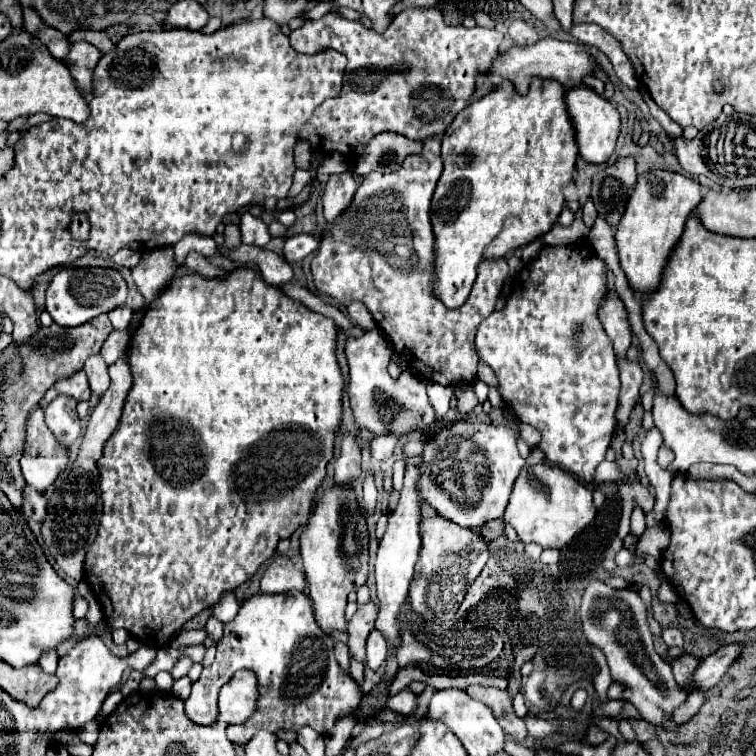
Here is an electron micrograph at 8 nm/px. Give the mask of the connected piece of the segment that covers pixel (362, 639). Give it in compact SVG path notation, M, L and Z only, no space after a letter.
M368 603L368 605L362 605L358 607L358 611L354 613L354 617L350 619L348 623L348 647L350 647L350 655L364 663L366 659L366 639L370 635L370 631L374 629L374 621L376 621L376 615L378 615L378 609L374 603Z

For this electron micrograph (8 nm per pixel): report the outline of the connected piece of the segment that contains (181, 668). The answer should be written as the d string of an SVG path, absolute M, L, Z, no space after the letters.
M186 656L181 657L173 669L170 671L170 675L172 675L174 682L184 676L187 676L192 665L193 661L190 658Z

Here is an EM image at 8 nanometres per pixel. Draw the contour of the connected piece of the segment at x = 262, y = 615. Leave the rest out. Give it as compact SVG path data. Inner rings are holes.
M290 591L288 595L256 593L242 603L238 615L224 627L224 639L216 647L214 663L202 669L202 677L192 685L192 693L186 701L186 715L200 725L212 723L218 713L218 689L224 685L224 681L230 681L230 671L240 669L252 671L258 679L258 705L246 723L228 725L226 733L234 745L246 745L258 729L276 733L280 729L298 731L300 727L308 725L320 735L326 735L334 727L336 719L356 711L362 699L358 683L338 665L334 657L334 639L324 635L324 631L318 627L312 611L312 601L302 591Z

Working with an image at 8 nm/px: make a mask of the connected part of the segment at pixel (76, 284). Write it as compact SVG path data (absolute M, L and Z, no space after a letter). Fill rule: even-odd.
M84 267L84 269L62 269L54 275L54 279L46 291L45 310L52 319L62 327L78 327L86 321L98 317L100 313L108 313L114 307L126 301L126 281L116 269L102 267Z

